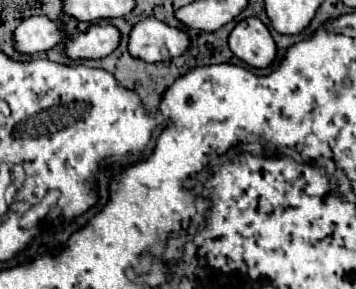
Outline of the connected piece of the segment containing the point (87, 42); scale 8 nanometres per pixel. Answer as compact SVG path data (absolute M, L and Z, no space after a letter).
M91 26L87 32L77 34L65 42L65 56L69 60L97 60L109 56L121 40L121 34L115 26Z

